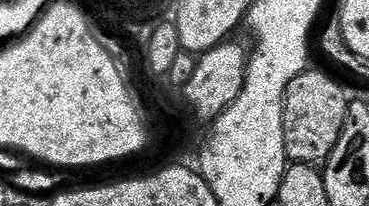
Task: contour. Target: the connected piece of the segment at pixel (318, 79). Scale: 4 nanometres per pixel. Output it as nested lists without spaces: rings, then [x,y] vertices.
[[[306,69],[290,81],[284,94],[284,148],[288,163],[305,163],[319,168],[334,153],[338,137],[342,137],[342,125],[346,125],[346,113],[350,95],[336,79],[324,71]]]

